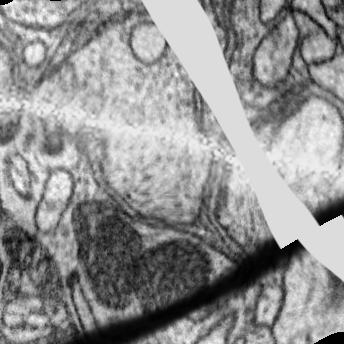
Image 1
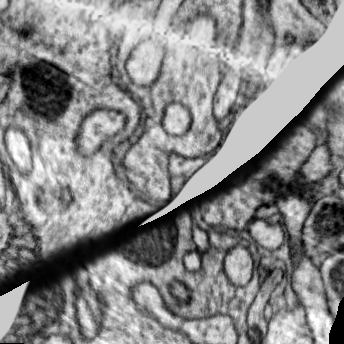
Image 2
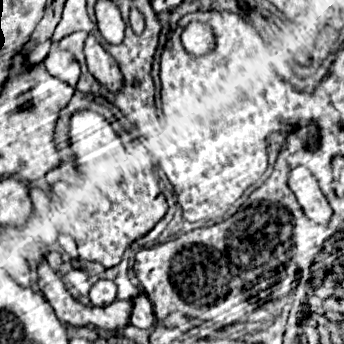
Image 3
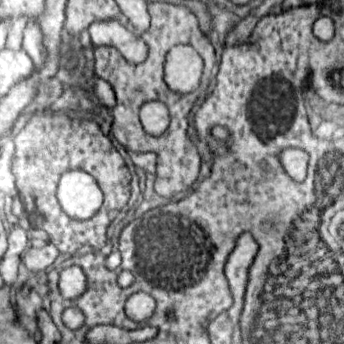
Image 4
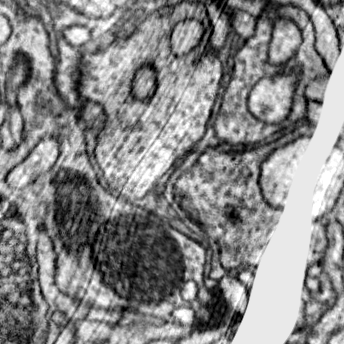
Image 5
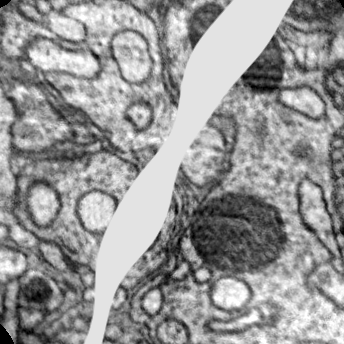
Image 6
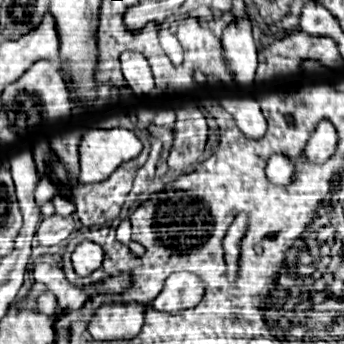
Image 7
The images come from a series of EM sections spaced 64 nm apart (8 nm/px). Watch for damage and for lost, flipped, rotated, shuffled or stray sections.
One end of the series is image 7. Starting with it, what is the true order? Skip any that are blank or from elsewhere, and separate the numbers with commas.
7, 2, 4, 6, 5, 1, 3

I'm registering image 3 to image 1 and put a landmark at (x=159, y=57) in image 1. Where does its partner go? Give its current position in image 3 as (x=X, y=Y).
(x=191, y=54)

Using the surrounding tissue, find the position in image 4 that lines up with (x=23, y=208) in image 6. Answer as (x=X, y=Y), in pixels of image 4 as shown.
(x=11, y=151)

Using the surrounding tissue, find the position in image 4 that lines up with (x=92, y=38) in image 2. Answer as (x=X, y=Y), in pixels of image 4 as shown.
(x=235, y=50)

